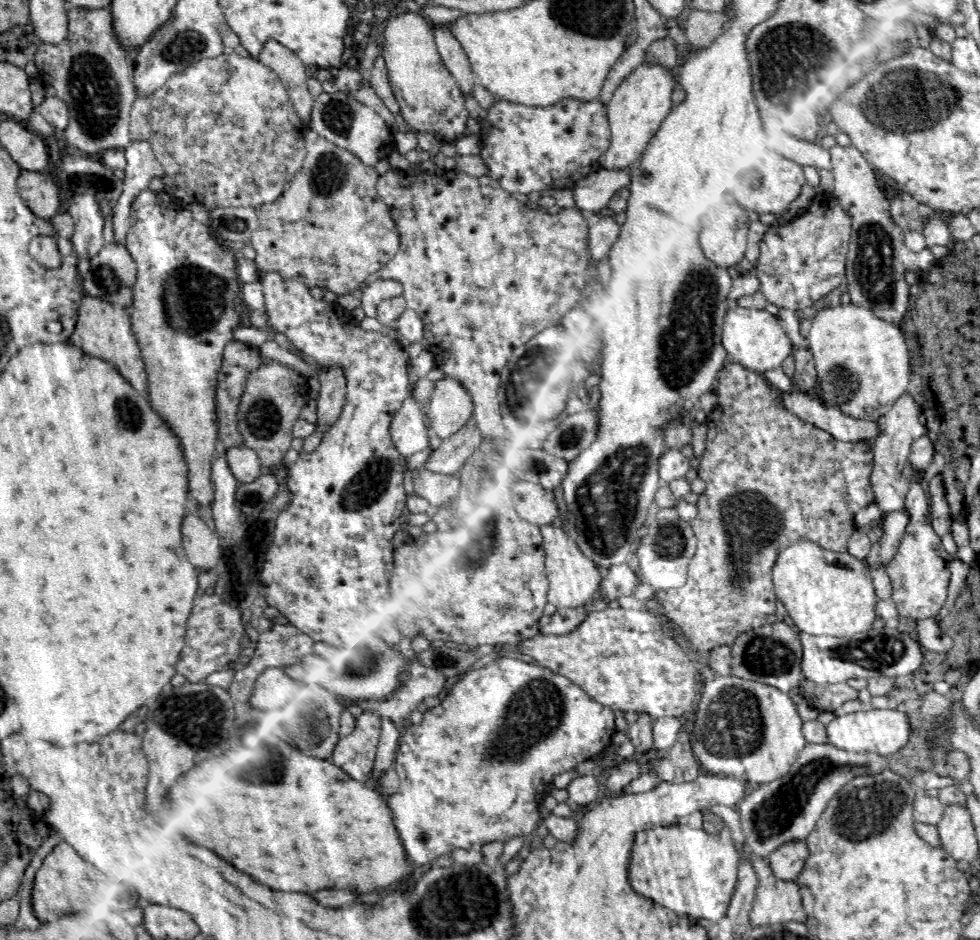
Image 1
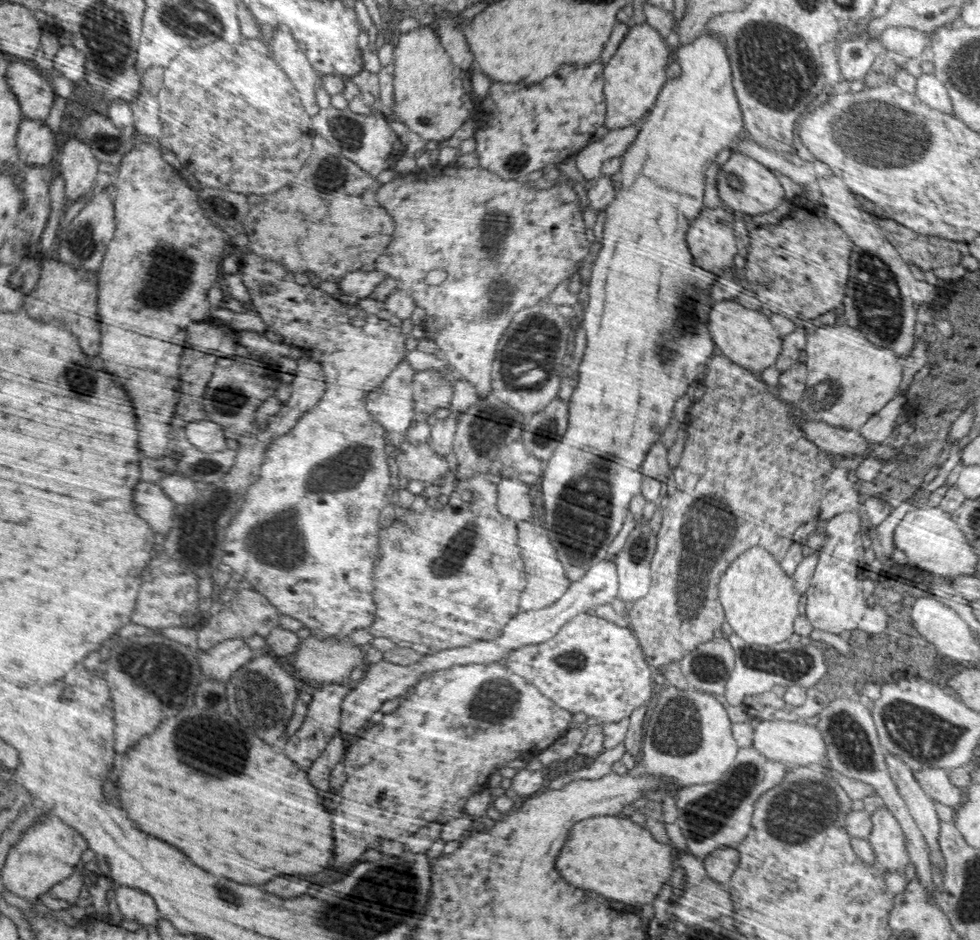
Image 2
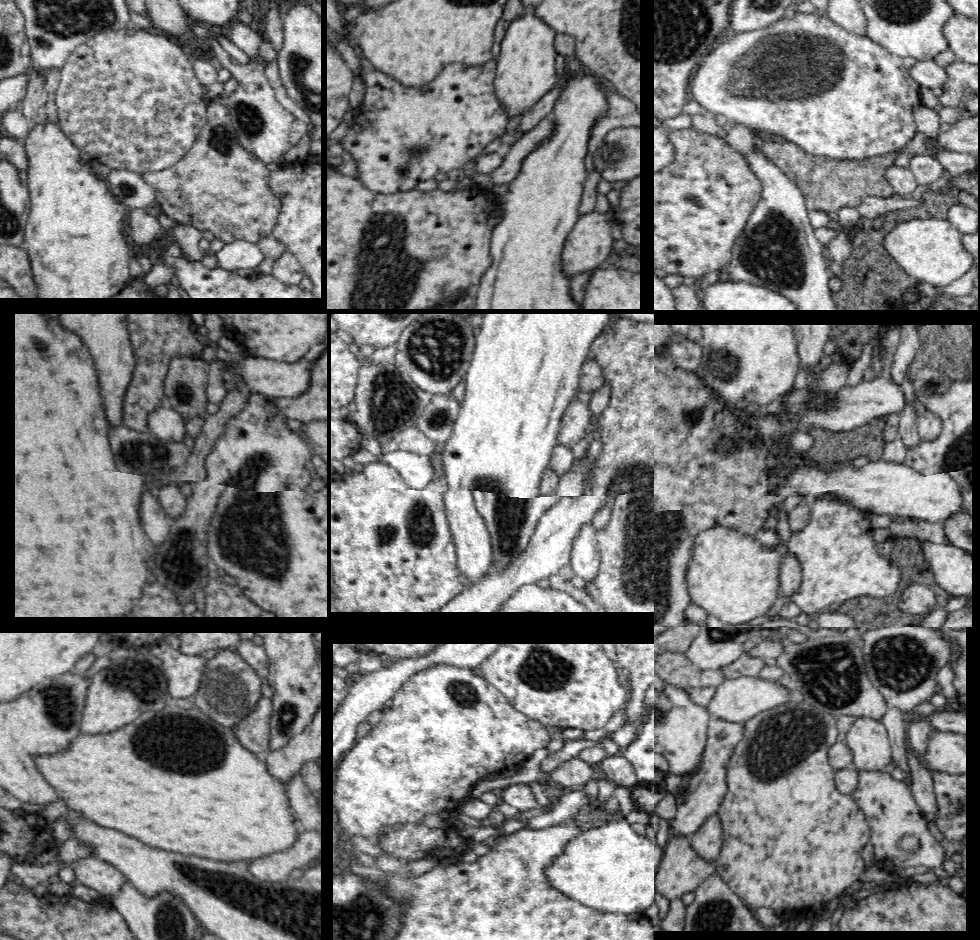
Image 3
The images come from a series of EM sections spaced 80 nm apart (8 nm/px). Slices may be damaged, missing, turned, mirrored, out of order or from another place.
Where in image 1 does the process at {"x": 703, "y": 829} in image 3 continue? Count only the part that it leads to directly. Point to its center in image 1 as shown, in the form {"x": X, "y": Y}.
{"x": 787, "y": 862}

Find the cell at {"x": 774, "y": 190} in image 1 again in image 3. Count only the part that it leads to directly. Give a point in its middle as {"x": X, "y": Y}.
{"x": 627, "y": 152}

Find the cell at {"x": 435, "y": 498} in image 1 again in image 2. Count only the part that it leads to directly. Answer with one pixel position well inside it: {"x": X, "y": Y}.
{"x": 419, "y": 461}

